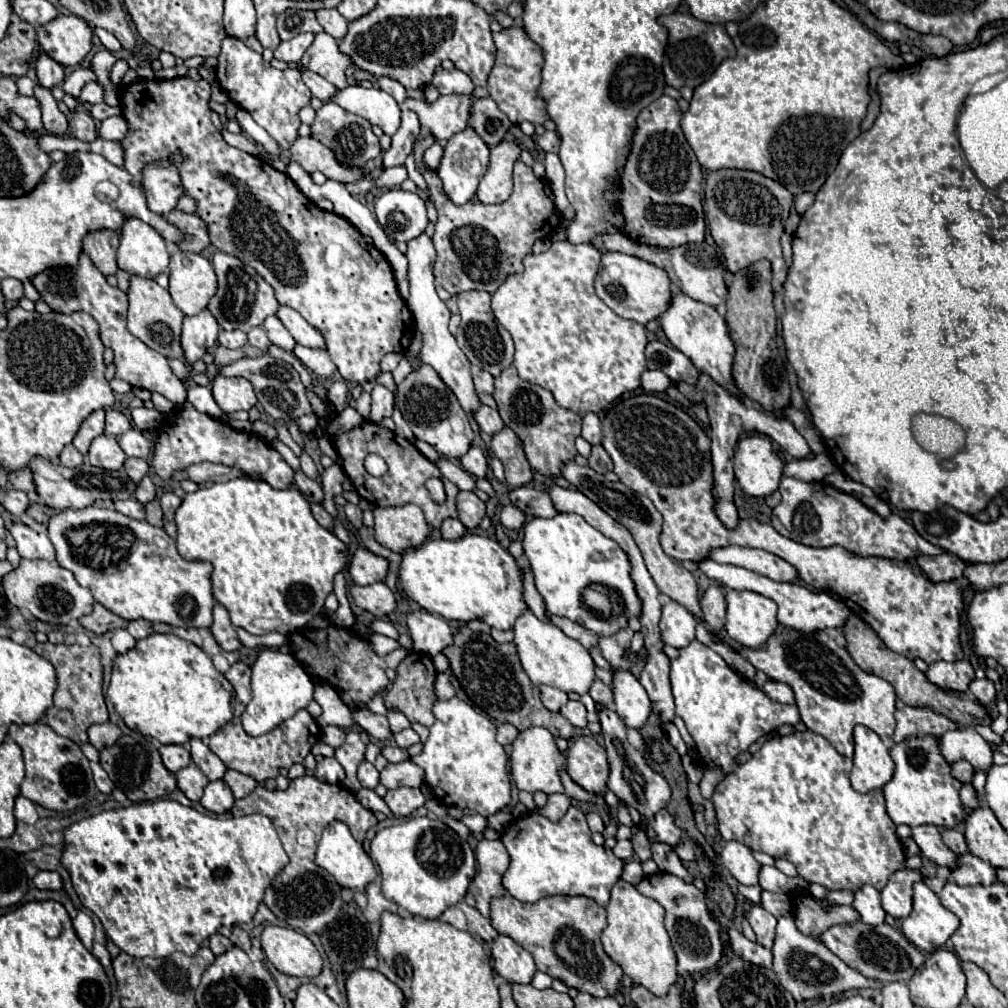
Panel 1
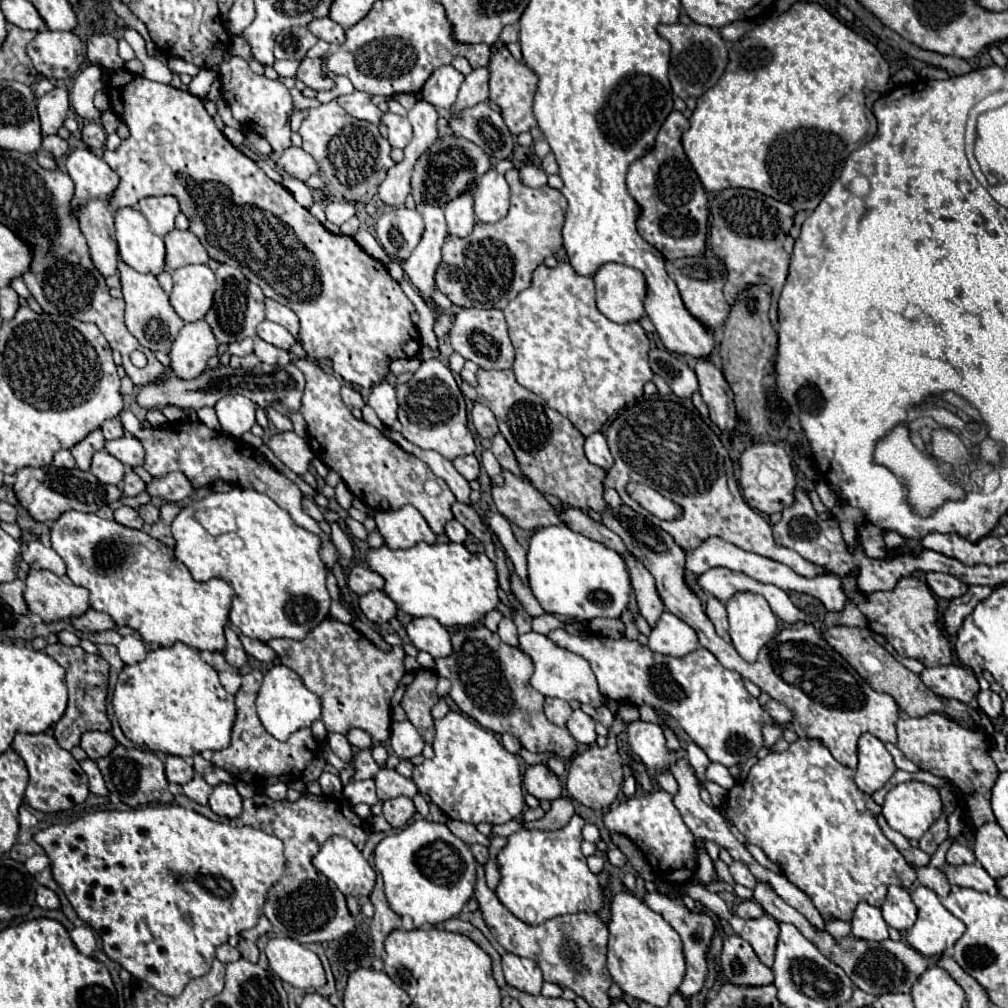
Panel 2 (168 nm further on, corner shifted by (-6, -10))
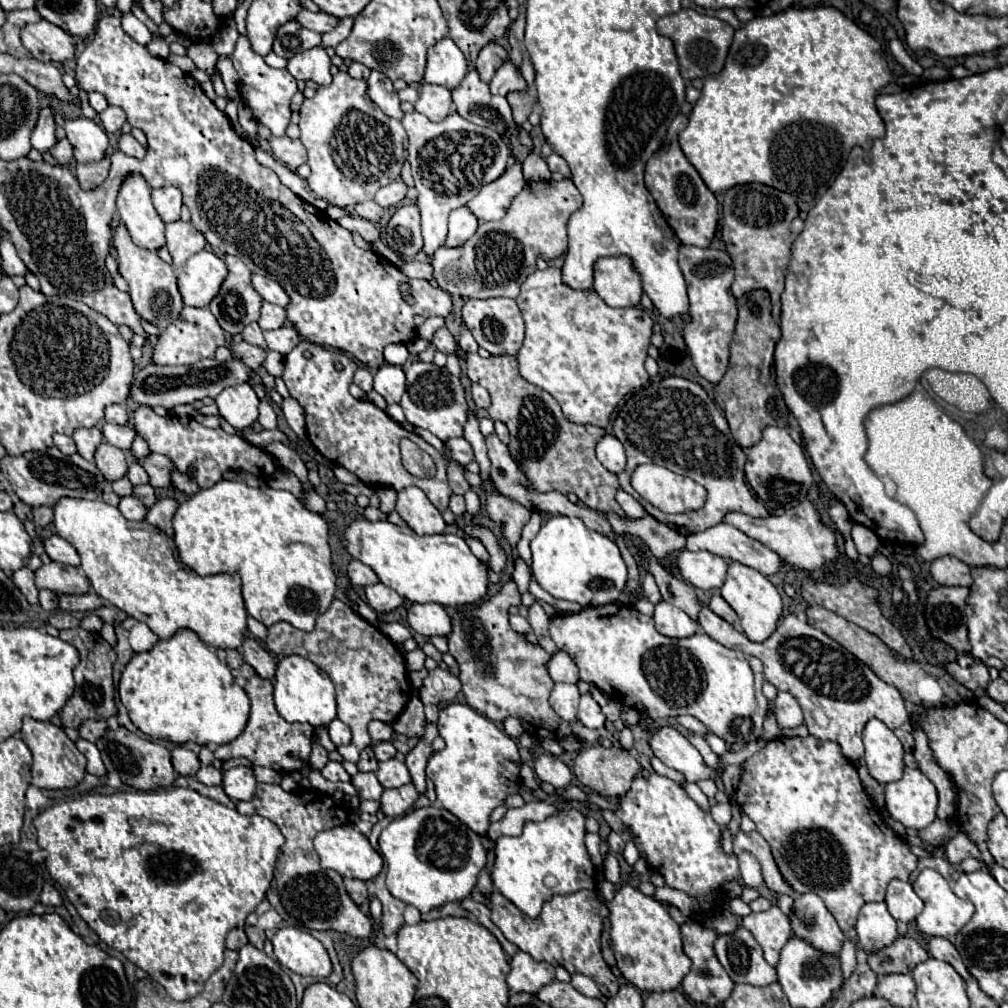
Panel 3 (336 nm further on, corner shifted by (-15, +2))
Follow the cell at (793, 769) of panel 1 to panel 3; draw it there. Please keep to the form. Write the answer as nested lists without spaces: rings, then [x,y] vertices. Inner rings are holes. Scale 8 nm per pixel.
[[[807,735],[807,737],[779,737],[779,739],[773,739],[769,741],[761,751],[757,751],[753,757],[749,757],[743,765],[741,765],[741,781],[739,781],[739,787],[737,787],[737,793],[735,793],[735,799],[737,799],[737,805],[741,807],[741,811],[757,825],[757,831],[763,835],[763,839],[771,845],[771,853],[779,865],[779,871],[781,875],[785,877],[785,881],[797,891],[797,893],[817,893],[825,907],[831,911],[831,915],[837,919],[839,927],[849,933],[853,927],[855,927],[855,921],[857,921],[857,915],[859,915],[859,909],[869,903],[869,901],[883,901],[885,899],[885,889],[889,885],[891,879],[905,879],[909,881],[909,875],[911,871],[917,869],[917,857],[911,853],[909,845],[905,839],[901,839],[885,821],[883,817],[877,813],[873,801],[869,799],[861,779],[859,779],[859,773],[857,773],[857,767],[847,761],[847,757],[843,757],[841,749],[839,749],[839,743],[835,741],[819,741],[817,737],[813,735]]]

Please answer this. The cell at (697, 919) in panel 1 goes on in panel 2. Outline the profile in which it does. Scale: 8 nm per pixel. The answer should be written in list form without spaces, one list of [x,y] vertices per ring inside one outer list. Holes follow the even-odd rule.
[[[656,891],[646,893],[644,903],[646,903],[652,911],[660,913],[660,915],[668,921],[668,925],[680,935],[680,939],[682,939],[682,943],[684,943],[684,957],[686,957],[686,963],[688,963],[688,971],[686,971],[686,977],[684,977],[684,981],[682,981],[682,985],[680,985],[680,993],[682,993],[684,997],[696,995],[696,993],[702,989],[704,979],[706,979],[706,975],[708,975],[706,953],[708,953],[708,947],[710,947],[712,937],[714,937],[714,921],[712,921],[712,917],[698,915],[698,913],[690,911],[680,899],[670,899],[670,897],[660,895],[660,893],[656,893]]]

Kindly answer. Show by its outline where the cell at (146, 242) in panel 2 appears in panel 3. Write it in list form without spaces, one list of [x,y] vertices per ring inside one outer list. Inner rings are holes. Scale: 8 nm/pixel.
[[[129,175],[117,197],[117,213],[135,245],[157,251],[165,245],[165,223],[151,203],[151,187],[141,175]]]

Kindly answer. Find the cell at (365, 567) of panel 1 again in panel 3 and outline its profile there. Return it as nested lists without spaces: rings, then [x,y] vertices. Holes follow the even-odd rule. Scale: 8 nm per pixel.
[[[351,561],[349,563],[349,581],[355,587],[367,587],[367,585],[379,583],[379,577],[371,567],[363,565],[361,561]]]

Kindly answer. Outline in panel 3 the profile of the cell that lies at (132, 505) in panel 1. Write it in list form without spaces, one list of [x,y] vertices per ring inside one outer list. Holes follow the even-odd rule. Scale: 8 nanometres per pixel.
[[[133,495],[129,497],[121,497],[121,503],[119,503],[119,511],[131,519],[131,521],[143,521],[145,515],[147,515],[147,507]]]

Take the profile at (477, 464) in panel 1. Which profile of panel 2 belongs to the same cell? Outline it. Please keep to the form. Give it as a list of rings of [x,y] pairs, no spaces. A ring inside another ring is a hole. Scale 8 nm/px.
[[[464,455],[464,457],[456,457],[452,461],[452,465],[456,467],[456,471],[466,479],[466,481],[472,481],[472,479],[478,479],[478,473],[480,473],[480,463],[474,455]]]

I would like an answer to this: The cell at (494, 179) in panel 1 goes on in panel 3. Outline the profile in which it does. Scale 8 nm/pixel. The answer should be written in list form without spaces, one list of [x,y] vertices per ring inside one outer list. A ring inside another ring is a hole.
[[[515,161],[499,179],[483,185],[483,189],[469,201],[469,207],[483,221],[497,221],[505,217],[513,197],[525,187],[525,183],[521,163]]]

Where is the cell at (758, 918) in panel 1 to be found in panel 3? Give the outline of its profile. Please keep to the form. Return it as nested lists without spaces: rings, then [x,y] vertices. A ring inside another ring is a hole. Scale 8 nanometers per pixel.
[[[773,905],[769,911],[749,913],[747,917],[743,917],[743,927],[753,933],[753,937],[765,951],[767,963],[775,967],[779,953],[791,935],[789,917],[777,905]]]

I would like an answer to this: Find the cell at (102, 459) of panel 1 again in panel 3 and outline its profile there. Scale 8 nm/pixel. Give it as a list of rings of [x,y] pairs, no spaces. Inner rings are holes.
[[[103,441],[95,453],[95,463],[97,469],[109,479],[109,481],[117,481],[127,473],[127,453],[113,447],[111,443]]]

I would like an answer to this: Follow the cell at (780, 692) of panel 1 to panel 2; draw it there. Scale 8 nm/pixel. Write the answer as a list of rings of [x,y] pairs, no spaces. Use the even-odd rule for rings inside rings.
[[[770,699],[766,705],[764,705],[764,711],[770,715],[770,719],[774,721],[774,725],[786,725],[786,723],[792,723],[792,713],[786,705]]]

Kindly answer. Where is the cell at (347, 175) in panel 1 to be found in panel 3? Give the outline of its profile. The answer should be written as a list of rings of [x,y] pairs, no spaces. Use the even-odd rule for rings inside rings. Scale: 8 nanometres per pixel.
[[[271,137],[269,145],[271,145],[273,157],[283,161],[291,169],[297,169],[299,165],[307,163],[307,149],[303,149],[303,143],[299,139]]]

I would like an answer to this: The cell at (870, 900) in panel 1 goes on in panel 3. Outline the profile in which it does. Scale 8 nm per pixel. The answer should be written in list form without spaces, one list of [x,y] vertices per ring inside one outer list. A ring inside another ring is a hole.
[[[867,903],[859,911],[859,919],[855,925],[859,943],[865,947],[865,951],[877,951],[899,935],[895,929],[895,919],[887,911],[887,905],[881,903]]]

